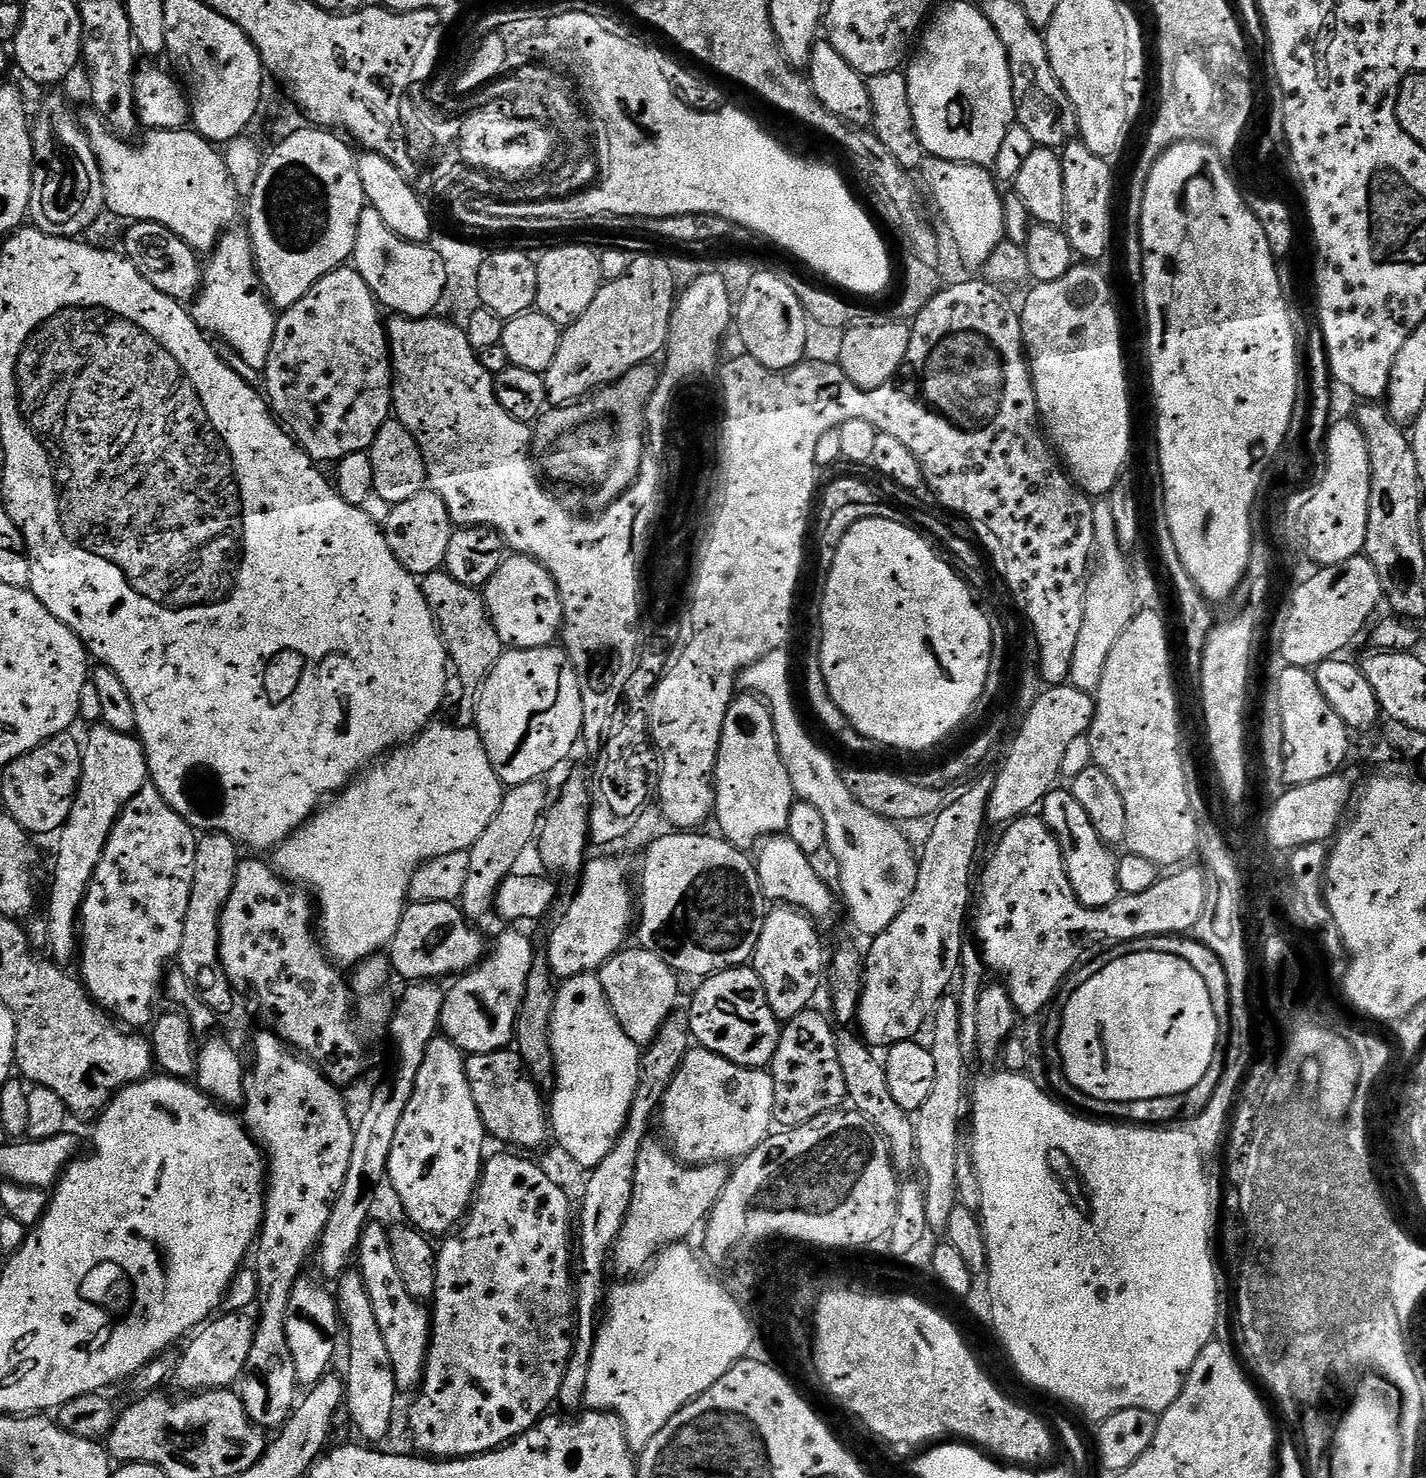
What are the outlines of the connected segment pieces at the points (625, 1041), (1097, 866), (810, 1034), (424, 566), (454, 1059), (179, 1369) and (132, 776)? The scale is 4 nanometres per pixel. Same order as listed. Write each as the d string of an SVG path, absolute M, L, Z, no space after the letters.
M599 975L572 976L557 989L551 1018L551 1048L556 1081L548 1100L549 1127L554 1140L567 1156L586 1170L597 1166L613 1150L626 1127L632 1102L640 1083L641 1049L622 1030L608 1005Z
M1057 786L1049 792L1042 805L1042 819L1046 826L1058 838L1062 858L1066 866L1066 874L1070 878L1070 886L1080 903L1088 908L1105 908L1121 899L1119 886L1118 856L1102 838L1098 838L1098 830L1090 826L1090 818L1086 810L1082 810L1078 798L1067 787Z
M804 1011L781 1027L778 1050L770 1065L774 1082L772 1118L784 1130L802 1126L818 1114L843 1109L848 1098L846 1077L838 1062L837 1029L832 1028L833 1021L827 1015L814 1011Z
M425 490L414 494L414 498L406 498L406 502L394 504L390 518L386 518L382 527L390 550L394 550L394 558L402 562L411 576L423 578L443 569L446 546L450 546L454 525L446 510L446 502L442 502L436 492Z
M438 1034L434 1037L426 1050L426 1058L422 1058L422 1070L418 1070L418 1078L414 1082L414 1094L410 1094L410 1103L406 1105L406 1114L402 1114L402 1122L398 1122L398 1134L394 1134L394 1147L390 1150L390 1162L388 1163L386 1179L393 1184L398 1192L411 1227L419 1228L425 1234L433 1234L432 1232L444 1232L440 1234L451 1233L467 1217L468 1209L472 1207L472 1202L476 1195L476 1187L480 1184L480 1174L484 1171L484 1161L486 1159L484 1140L486 1141L486 1133L480 1108L474 1102L472 1087L466 1078L465 1059L465 1053L461 1052L458 1046L454 1046L454 1042L450 1042L447 1036Z
M229 1312L209 1319L183 1345L184 1353L175 1361L174 1383L180 1387L179 1391L195 1394L214 1388L231 1389L246 1366L246 1354L250 1354L253 1331L254 1320L248 1314Z
M96 726L82 744L82 774L80 785L74 798L74 806L70 810L70 818L66 818L60 827L56 840L56 865L52 868L52 889L48 892L48 946L47 951L51 959L61 966L75 961L78 956L78 925L80 922L80 907L84 904L86 890L94 878L94 870L102 858L102 850L106 850L106 842L110 838L110 830L116 824L116 819L138 790L149 783L148 755L144 753L139 739L133 733L110 730L103 726Z

